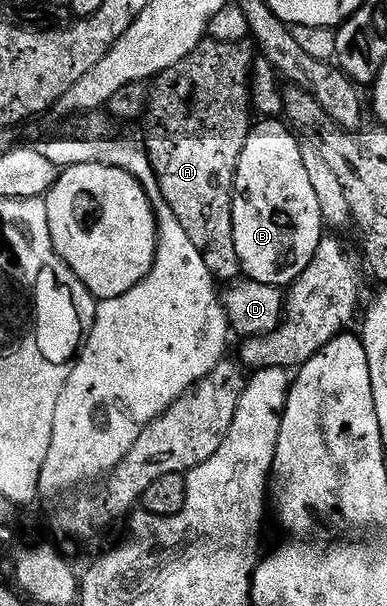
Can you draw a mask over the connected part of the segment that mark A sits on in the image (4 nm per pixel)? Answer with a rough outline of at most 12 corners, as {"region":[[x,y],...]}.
{"region":[[205,38],[154,77],[145,151],[219,282],[257,56]]}

